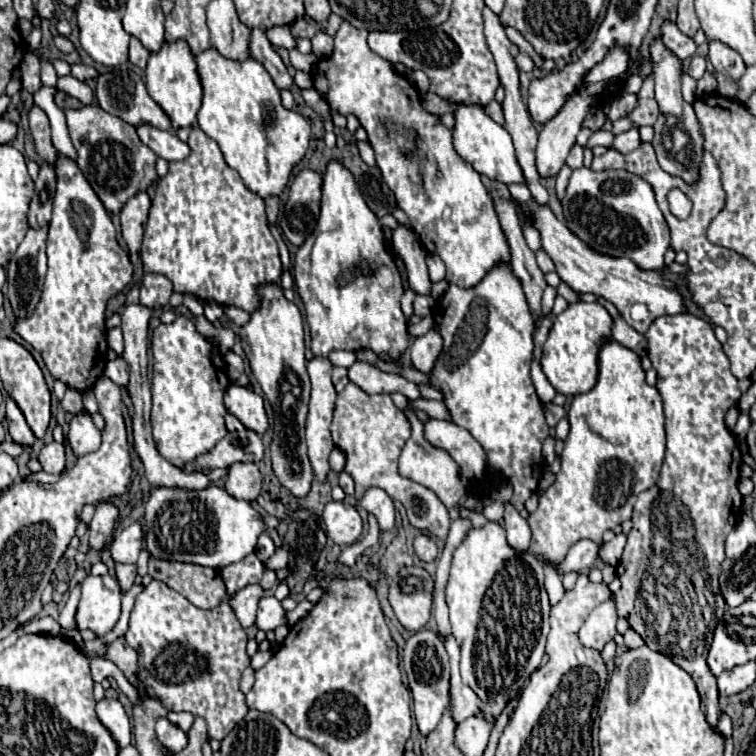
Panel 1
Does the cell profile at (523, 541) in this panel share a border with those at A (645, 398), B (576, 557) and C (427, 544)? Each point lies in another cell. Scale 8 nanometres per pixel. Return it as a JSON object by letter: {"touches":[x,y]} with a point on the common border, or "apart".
{"A":{"touches":[531,534]},"B":"apart","C":"apart"}

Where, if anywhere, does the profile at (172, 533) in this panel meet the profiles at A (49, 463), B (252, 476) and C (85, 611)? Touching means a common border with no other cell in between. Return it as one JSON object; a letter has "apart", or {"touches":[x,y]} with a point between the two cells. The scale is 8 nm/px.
{"A":"apart","B":{"touches":[235,497]},"C":"apart"}

